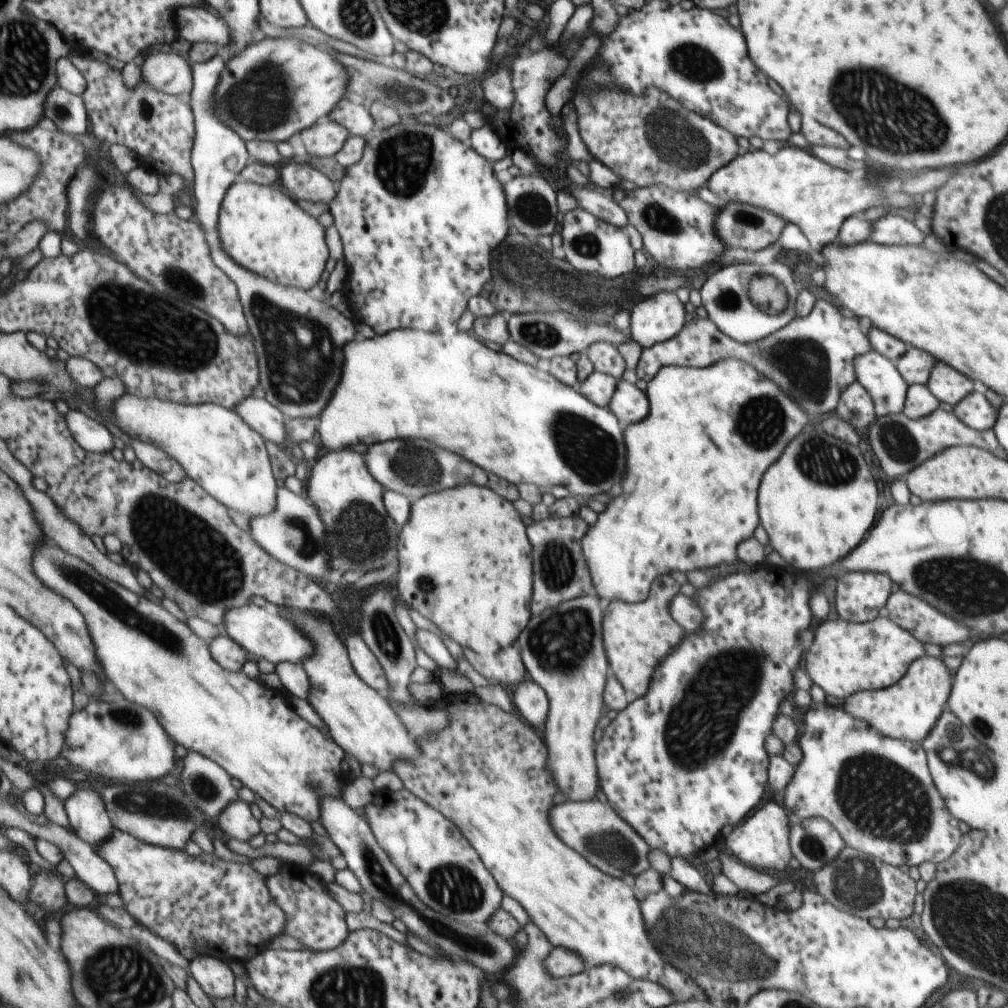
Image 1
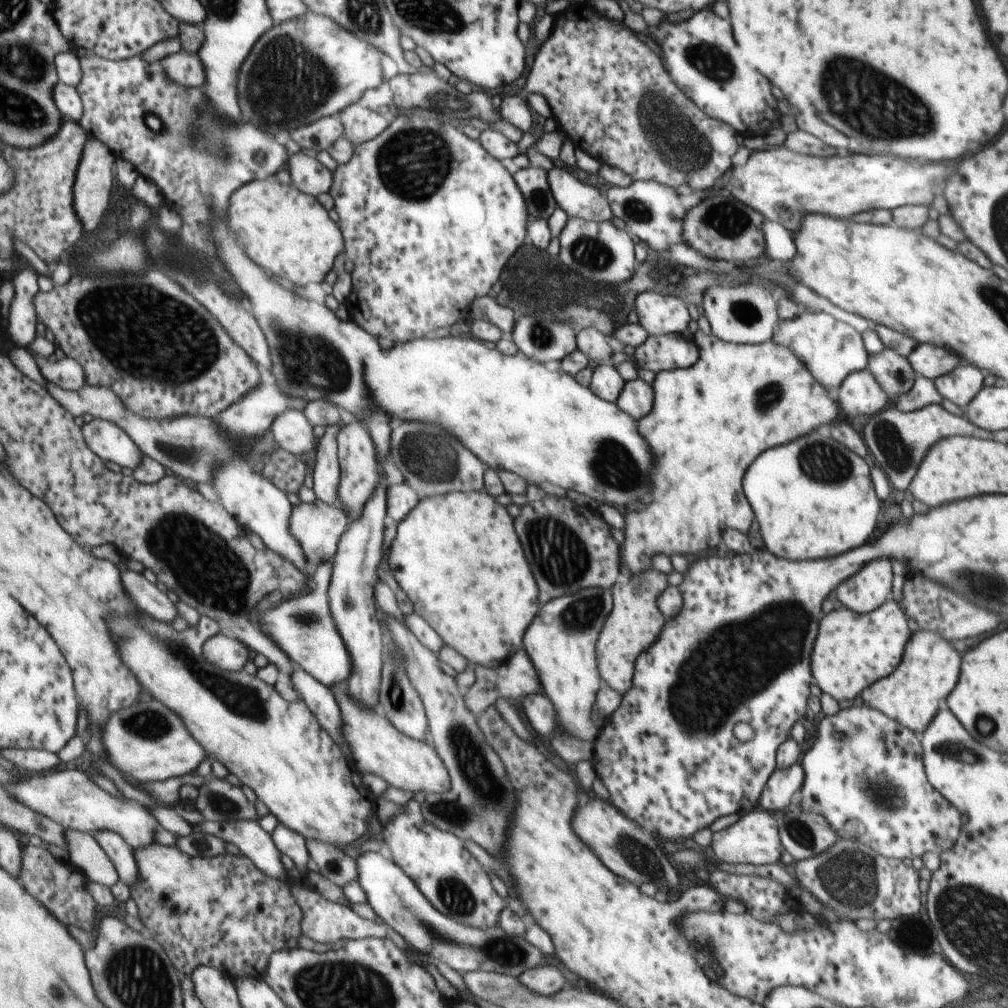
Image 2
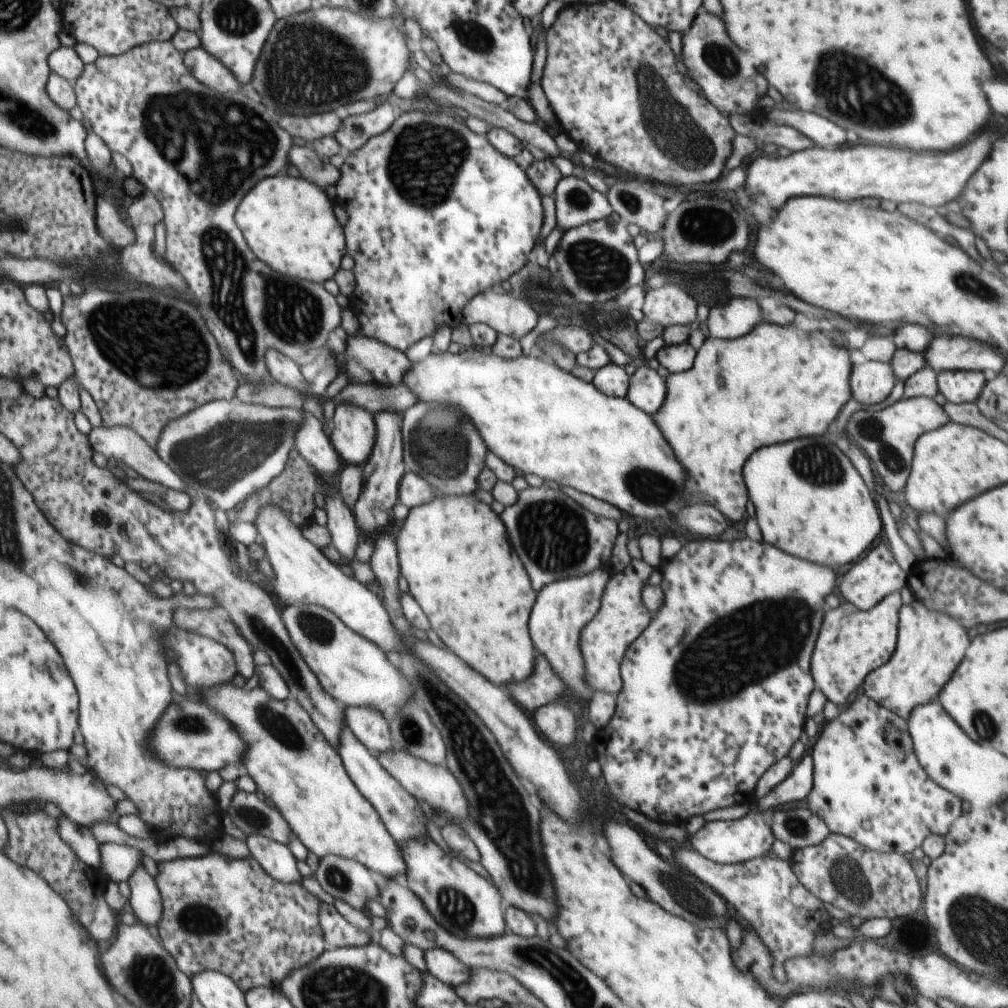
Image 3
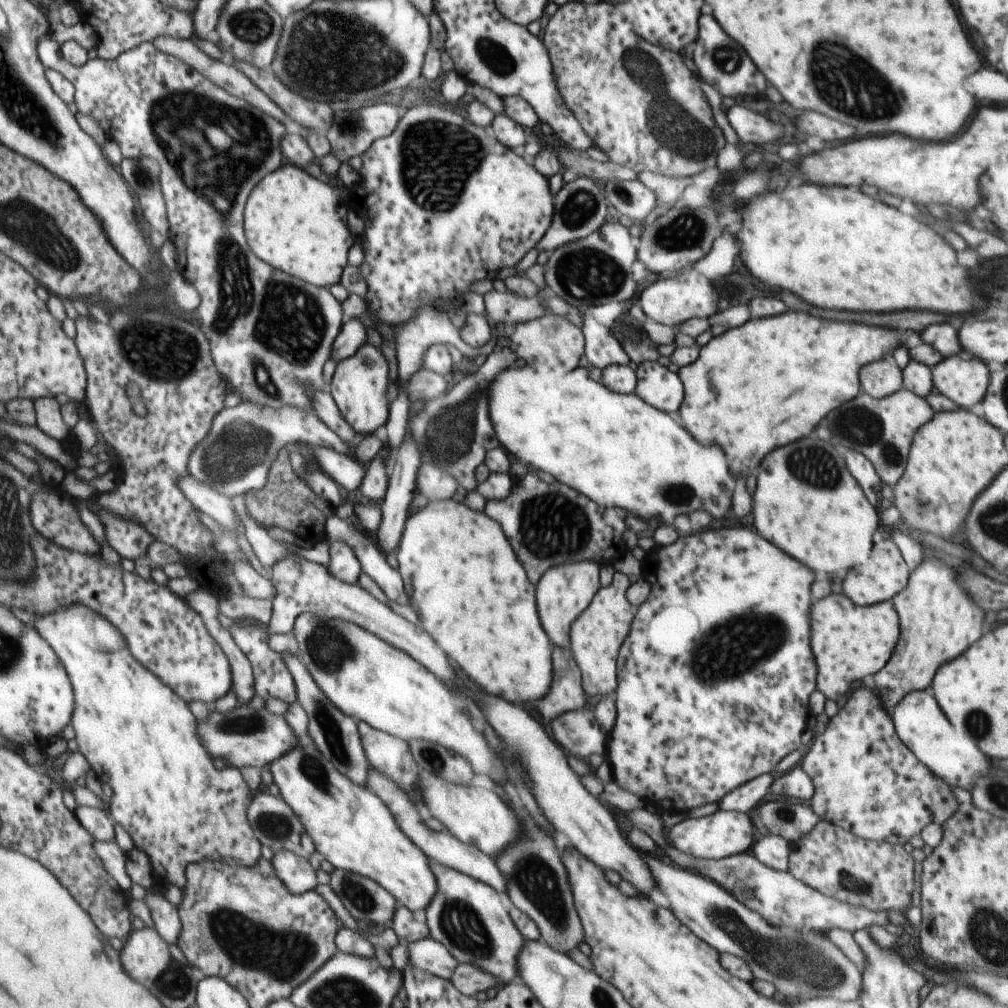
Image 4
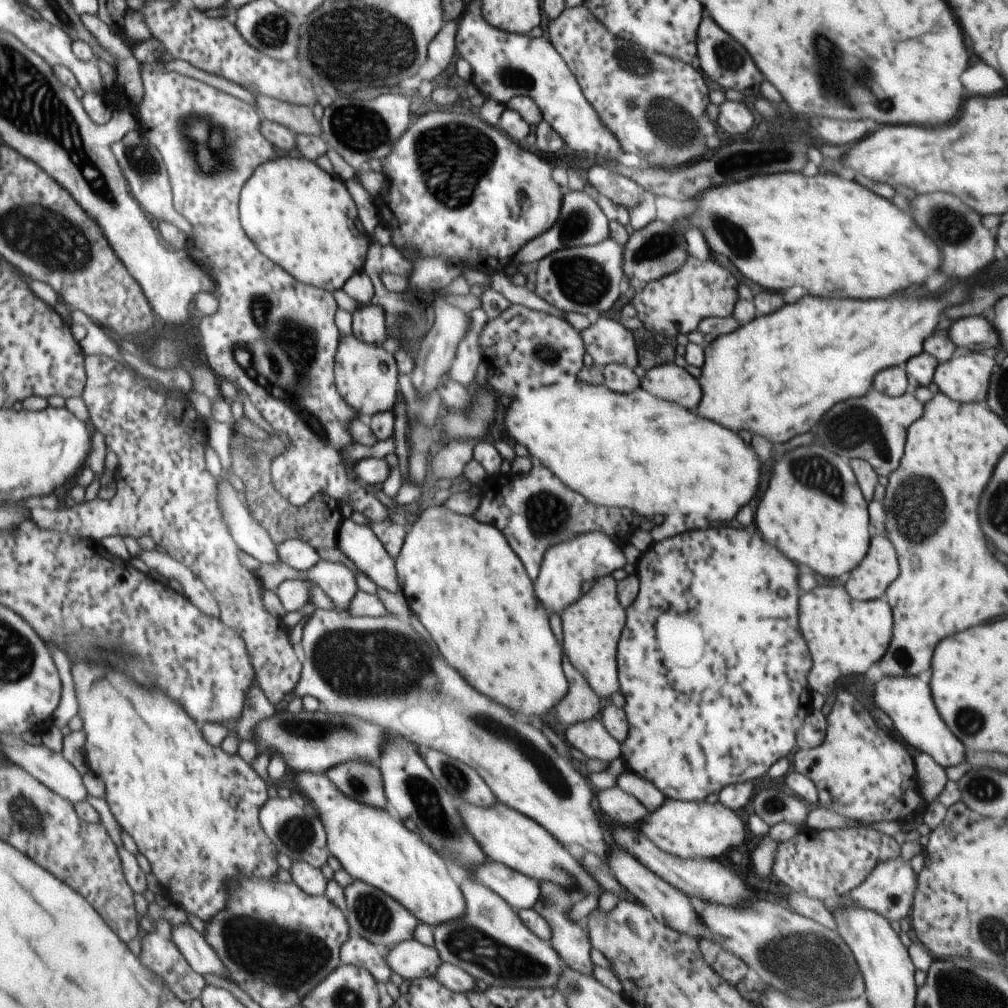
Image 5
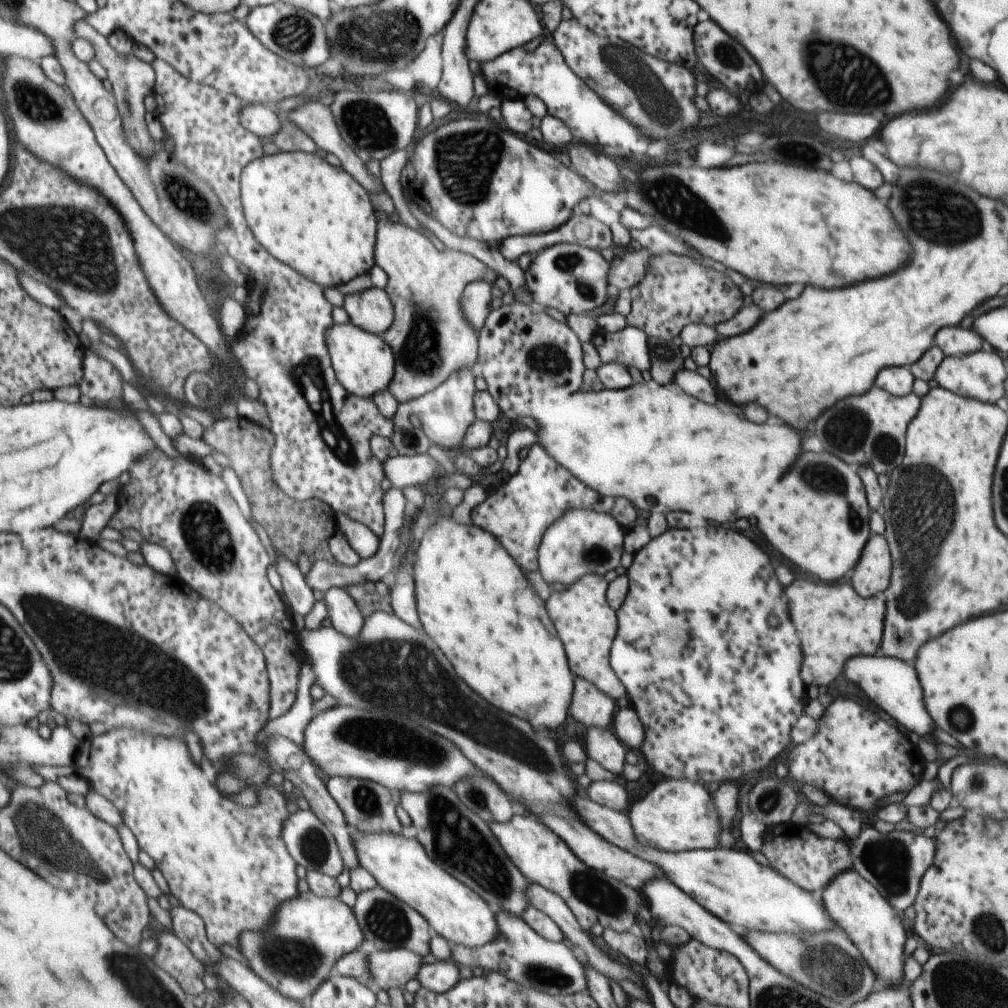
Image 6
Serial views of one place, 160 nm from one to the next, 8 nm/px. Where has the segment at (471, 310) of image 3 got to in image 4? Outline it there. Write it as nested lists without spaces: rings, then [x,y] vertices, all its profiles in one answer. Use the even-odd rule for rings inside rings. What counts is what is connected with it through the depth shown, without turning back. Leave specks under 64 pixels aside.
[[[495,289],[484,294],[484,304],[491,320],[497,324],[503,322],[507,330],[549,312],[537,298],[523,298],[508,291],[498,292]]]

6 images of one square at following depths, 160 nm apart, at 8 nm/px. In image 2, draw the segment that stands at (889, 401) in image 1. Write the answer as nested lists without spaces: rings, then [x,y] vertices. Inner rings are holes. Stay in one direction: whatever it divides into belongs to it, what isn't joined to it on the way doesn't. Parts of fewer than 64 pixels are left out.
[[[883,348],[881,352],[870,354],[866,369],[891,400],[907,393],[917,377],[907,358],[899,356],[893,349]]]

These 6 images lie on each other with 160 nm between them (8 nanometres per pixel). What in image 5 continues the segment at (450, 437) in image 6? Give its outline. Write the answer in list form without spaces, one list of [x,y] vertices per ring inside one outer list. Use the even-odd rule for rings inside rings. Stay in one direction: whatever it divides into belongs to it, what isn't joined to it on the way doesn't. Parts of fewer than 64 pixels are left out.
[[[481,307],[470,312],[468,331],[460,340],[457,358],[451,365],[452,369],[448,374],[454,381],[460,382],[467,388],[474,385],[477,368],[479,368],[479,364],[483,360],[484,352],[480,338],[487,323],[487,314]]]

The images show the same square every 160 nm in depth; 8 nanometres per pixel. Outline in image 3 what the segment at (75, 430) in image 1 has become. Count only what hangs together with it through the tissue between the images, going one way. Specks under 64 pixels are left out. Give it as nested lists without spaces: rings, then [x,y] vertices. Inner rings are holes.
[[[101,424],[98,427],[91,428],[89,435],[90,443],[93,445],[95,452],[101,453],[107,459],[121,460],[143,478],[184,492],[186,482],[159,456],[155,448],[131,427],[108,427]]]

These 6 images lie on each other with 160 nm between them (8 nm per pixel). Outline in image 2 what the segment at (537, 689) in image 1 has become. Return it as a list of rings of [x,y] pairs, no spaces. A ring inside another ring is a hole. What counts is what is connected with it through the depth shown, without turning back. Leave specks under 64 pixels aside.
[[[542,691],[523,696],[521,706],[523,706],[523,714],[525,714],[529,726],[539,736],[547,736],[547,734],[551,734],[553,728],[557,728],[553,705]]]

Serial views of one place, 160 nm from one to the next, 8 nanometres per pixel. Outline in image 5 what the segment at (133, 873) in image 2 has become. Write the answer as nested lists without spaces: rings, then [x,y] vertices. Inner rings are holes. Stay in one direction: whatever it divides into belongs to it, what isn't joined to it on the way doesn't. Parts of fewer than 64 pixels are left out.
[[[189,923],[172,926],[174,941],[181,948],[189,964],[199,974],[216,974],[228,978],[222,958],[212,949],[207,939]]]

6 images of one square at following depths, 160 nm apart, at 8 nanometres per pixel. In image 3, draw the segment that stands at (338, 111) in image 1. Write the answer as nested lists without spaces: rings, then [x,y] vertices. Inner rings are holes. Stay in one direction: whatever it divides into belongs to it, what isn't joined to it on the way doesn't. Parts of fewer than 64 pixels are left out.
[[[388,102],[364,114],[351,112],[335,134],[345,153],[359,150],[371,137],[387,131],[396,121],[394,113],[394,107]]]

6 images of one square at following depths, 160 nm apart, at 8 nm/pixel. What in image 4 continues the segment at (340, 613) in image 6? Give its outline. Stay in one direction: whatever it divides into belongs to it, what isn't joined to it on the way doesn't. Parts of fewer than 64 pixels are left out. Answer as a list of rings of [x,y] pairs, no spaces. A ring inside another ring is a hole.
[[[334,541],[329,543],[328,555],[329,562],[326,566],[329,568],[329,572],[335,578],[339,578],[339,581],[357,585],[357,580],[363,570],[361,562],[357,560],[355,550],[345,542]]]

